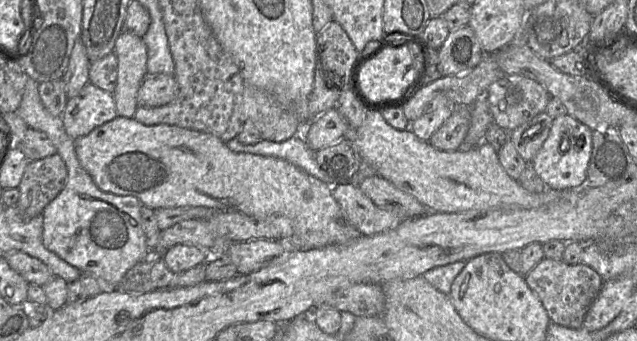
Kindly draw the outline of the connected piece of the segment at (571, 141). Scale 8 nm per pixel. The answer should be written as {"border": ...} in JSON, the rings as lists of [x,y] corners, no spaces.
{"border":[[[565,114],[553,119],[550,133],[531,162],[537,175],[549,189],[562,191],[583,187],[587,183],[587,168],[592,151],[592,130]]]}

